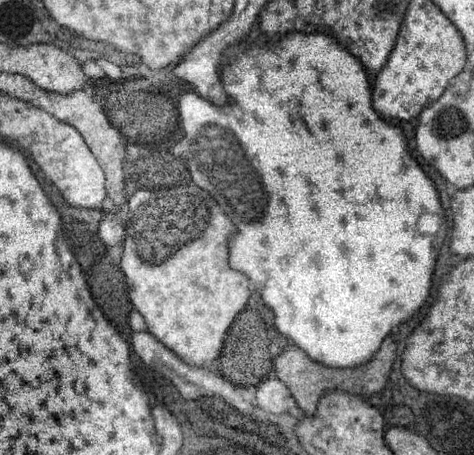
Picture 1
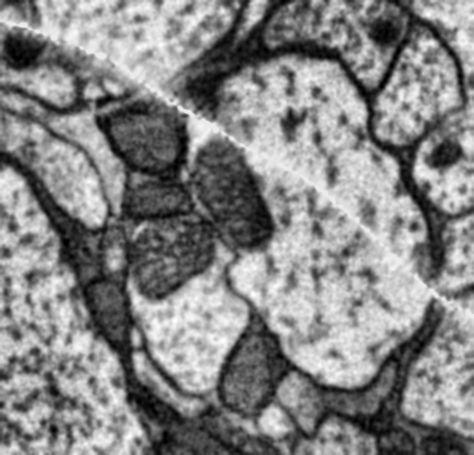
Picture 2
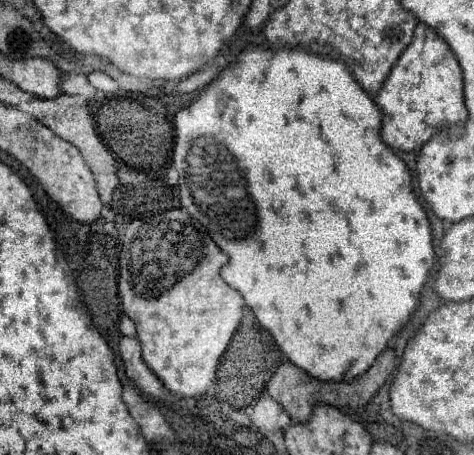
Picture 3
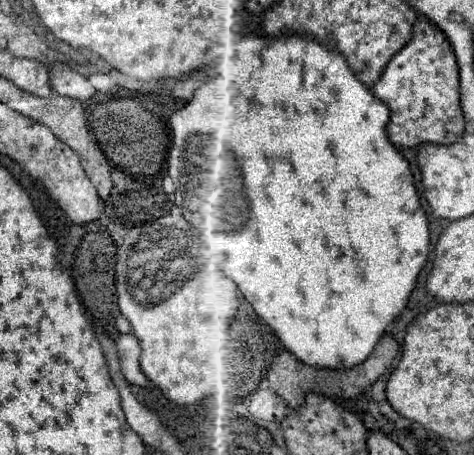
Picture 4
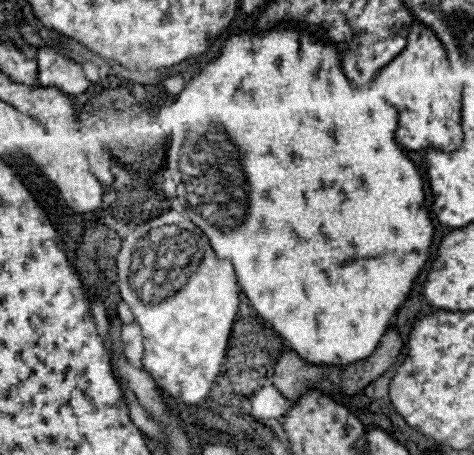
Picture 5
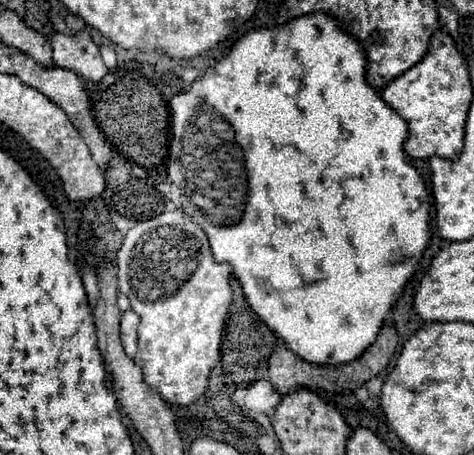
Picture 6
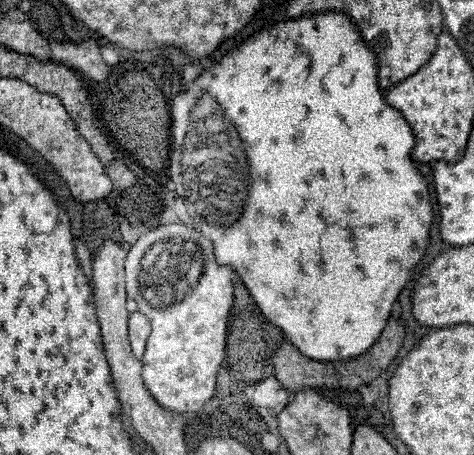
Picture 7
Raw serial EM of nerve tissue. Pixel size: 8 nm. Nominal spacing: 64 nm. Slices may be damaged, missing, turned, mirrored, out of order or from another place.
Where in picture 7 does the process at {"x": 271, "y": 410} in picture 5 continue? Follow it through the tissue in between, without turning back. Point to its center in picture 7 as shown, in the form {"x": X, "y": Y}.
{"x": 270, "y": 394}

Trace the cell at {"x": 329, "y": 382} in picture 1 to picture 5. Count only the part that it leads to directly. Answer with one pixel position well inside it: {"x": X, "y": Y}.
{"x": 293, "y": 377}

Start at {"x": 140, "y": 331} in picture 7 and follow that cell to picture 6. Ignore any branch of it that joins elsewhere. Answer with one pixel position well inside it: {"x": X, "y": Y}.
{"x": 129, "y": 325}

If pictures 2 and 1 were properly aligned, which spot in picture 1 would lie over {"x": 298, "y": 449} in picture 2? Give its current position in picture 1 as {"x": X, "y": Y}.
{"x": 298, "y": 420}

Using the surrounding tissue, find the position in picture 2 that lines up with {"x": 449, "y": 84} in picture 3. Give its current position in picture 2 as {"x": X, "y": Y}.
{"x": 444, "y": 81}

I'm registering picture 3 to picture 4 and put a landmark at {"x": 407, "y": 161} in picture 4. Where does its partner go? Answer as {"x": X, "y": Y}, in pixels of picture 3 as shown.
{"x": 407, "y": 165}

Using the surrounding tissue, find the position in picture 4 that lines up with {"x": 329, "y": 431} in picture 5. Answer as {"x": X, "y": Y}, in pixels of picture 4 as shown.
{"x": 324, "y": 428}

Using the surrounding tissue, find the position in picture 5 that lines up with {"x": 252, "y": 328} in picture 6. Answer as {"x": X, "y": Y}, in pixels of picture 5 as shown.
{"x": 255, "y": 328}

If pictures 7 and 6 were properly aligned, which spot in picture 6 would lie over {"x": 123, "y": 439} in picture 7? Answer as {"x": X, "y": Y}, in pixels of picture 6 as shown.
{"x": 115, "y": 434}

